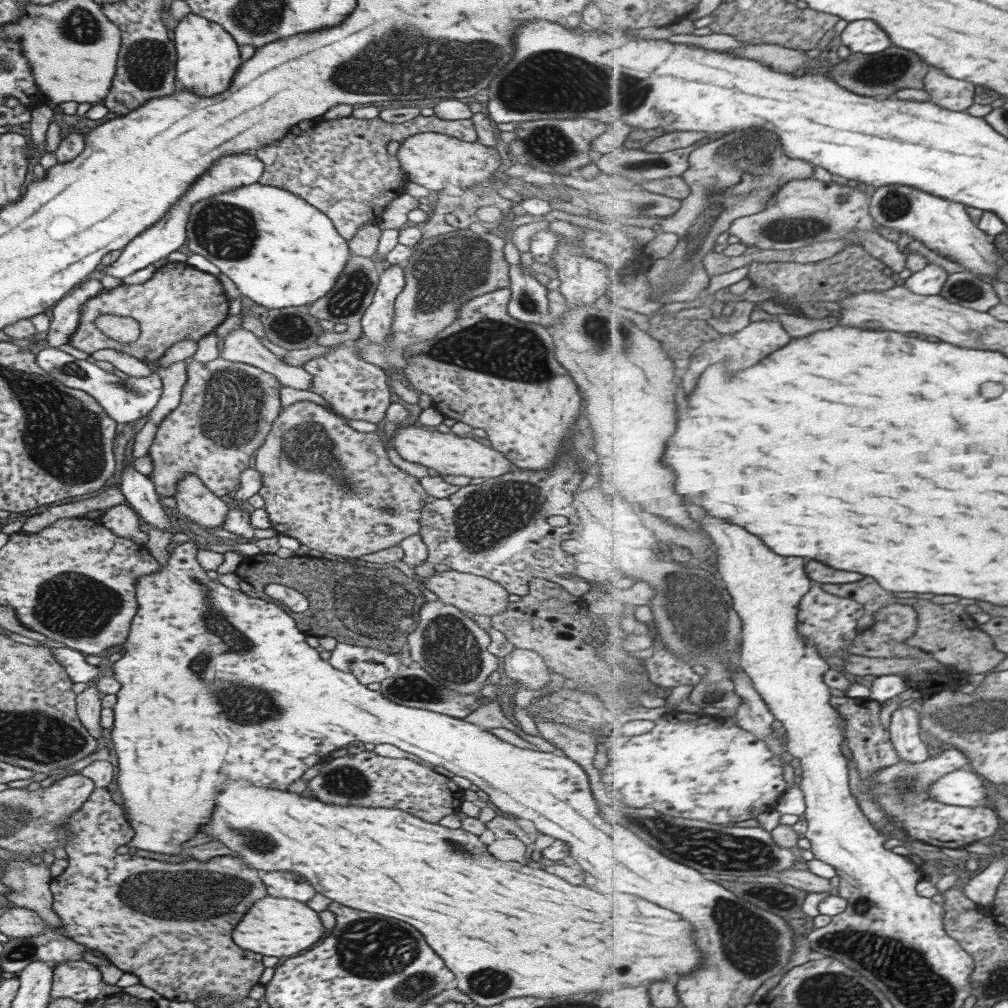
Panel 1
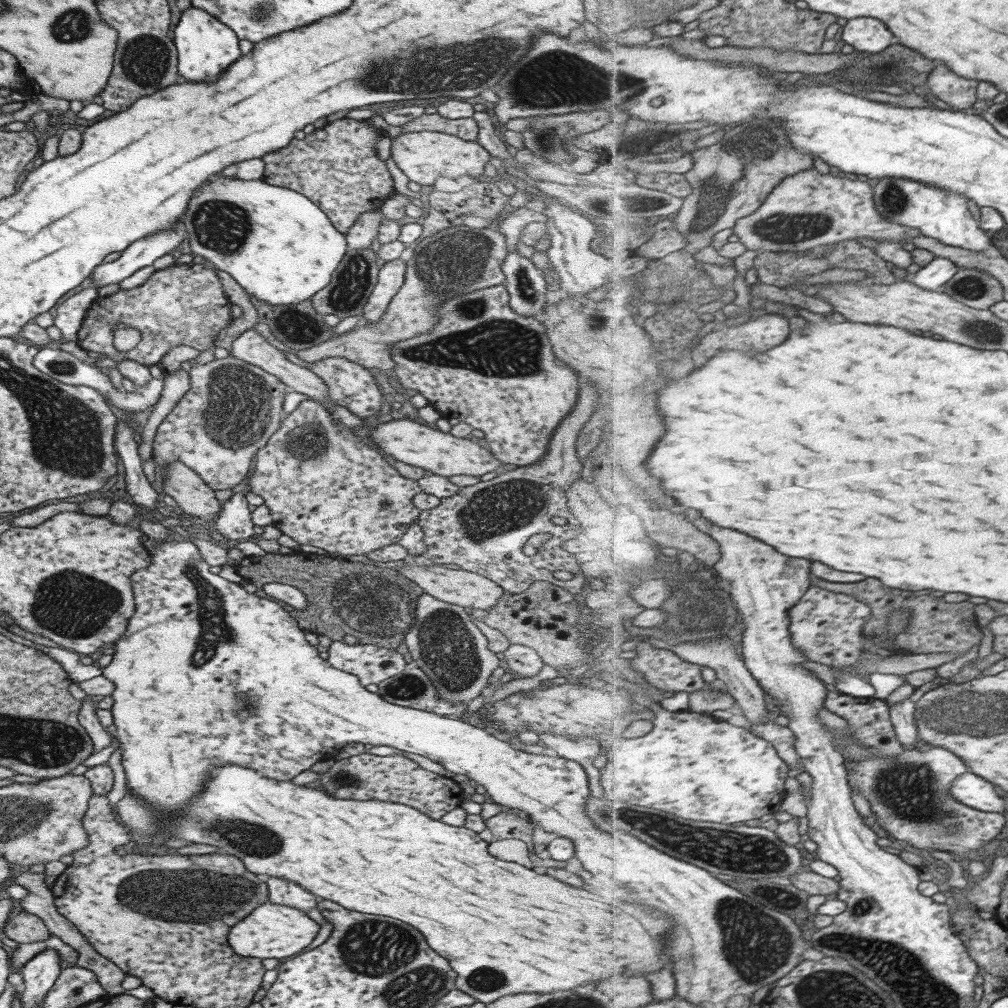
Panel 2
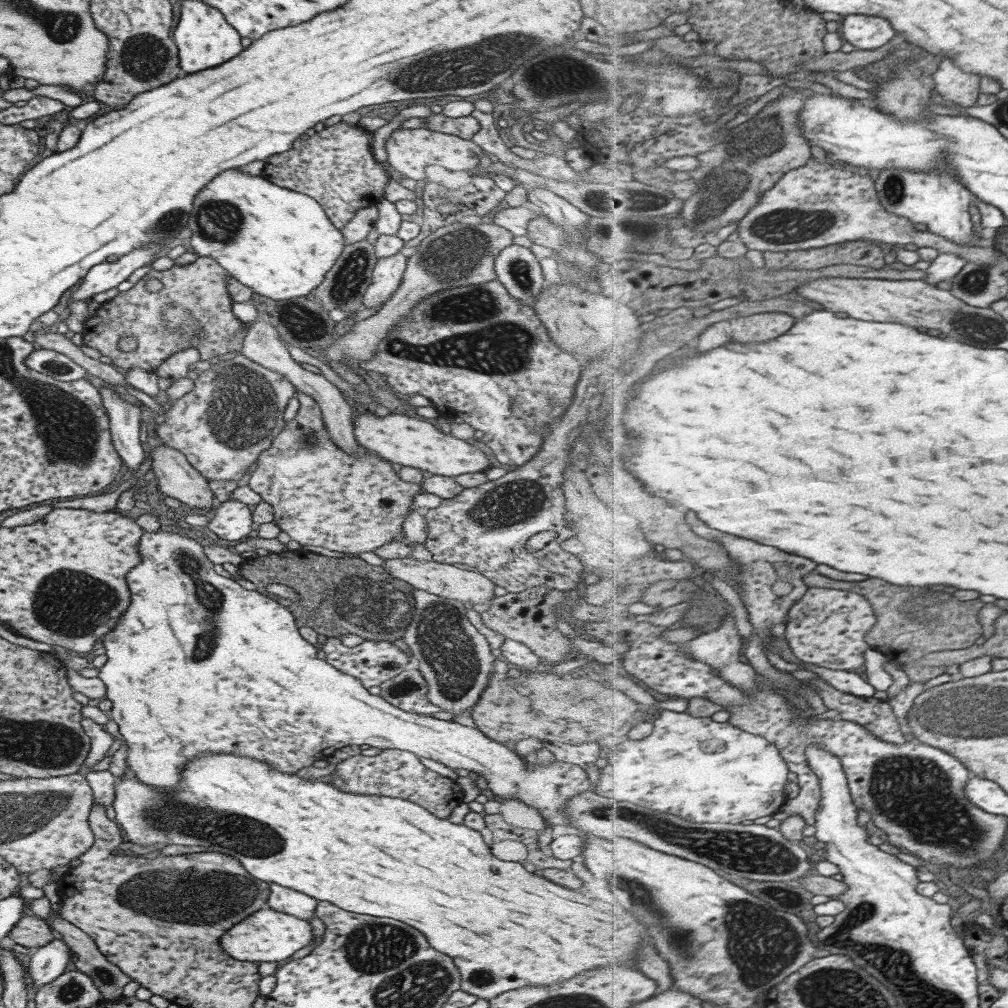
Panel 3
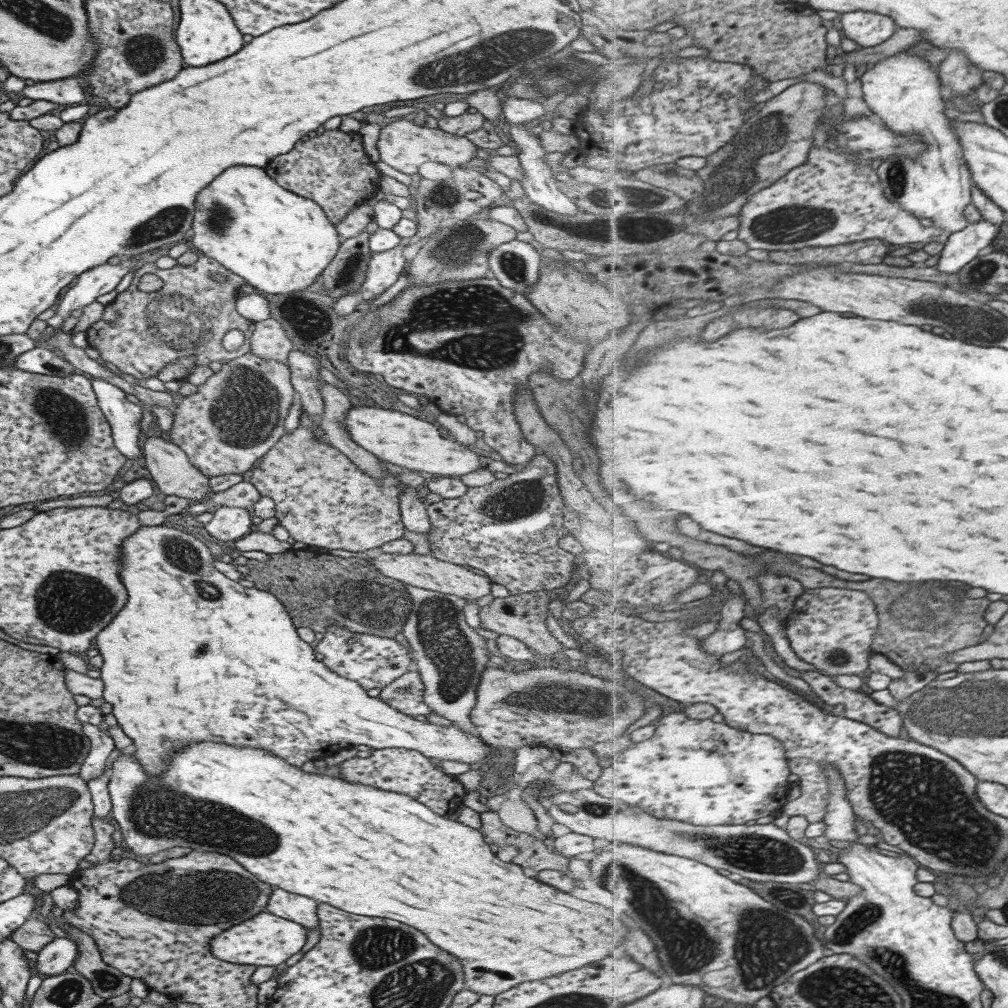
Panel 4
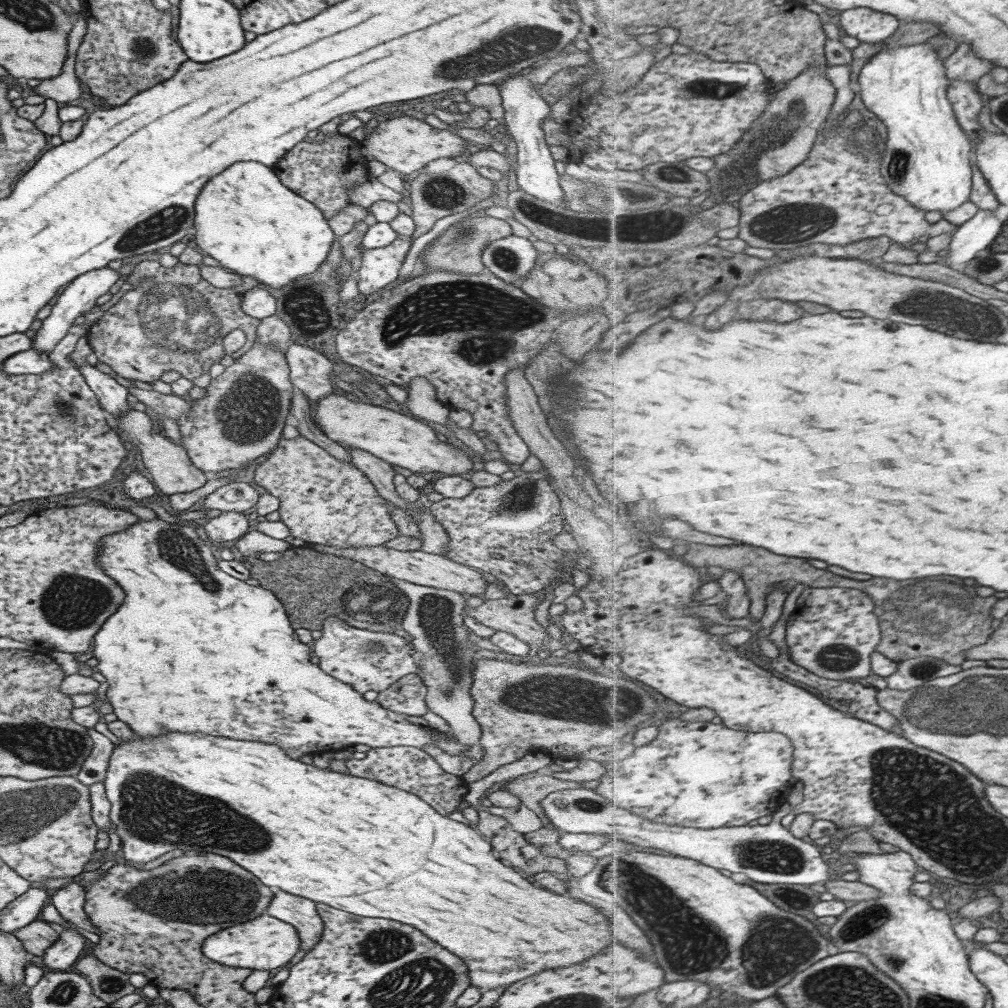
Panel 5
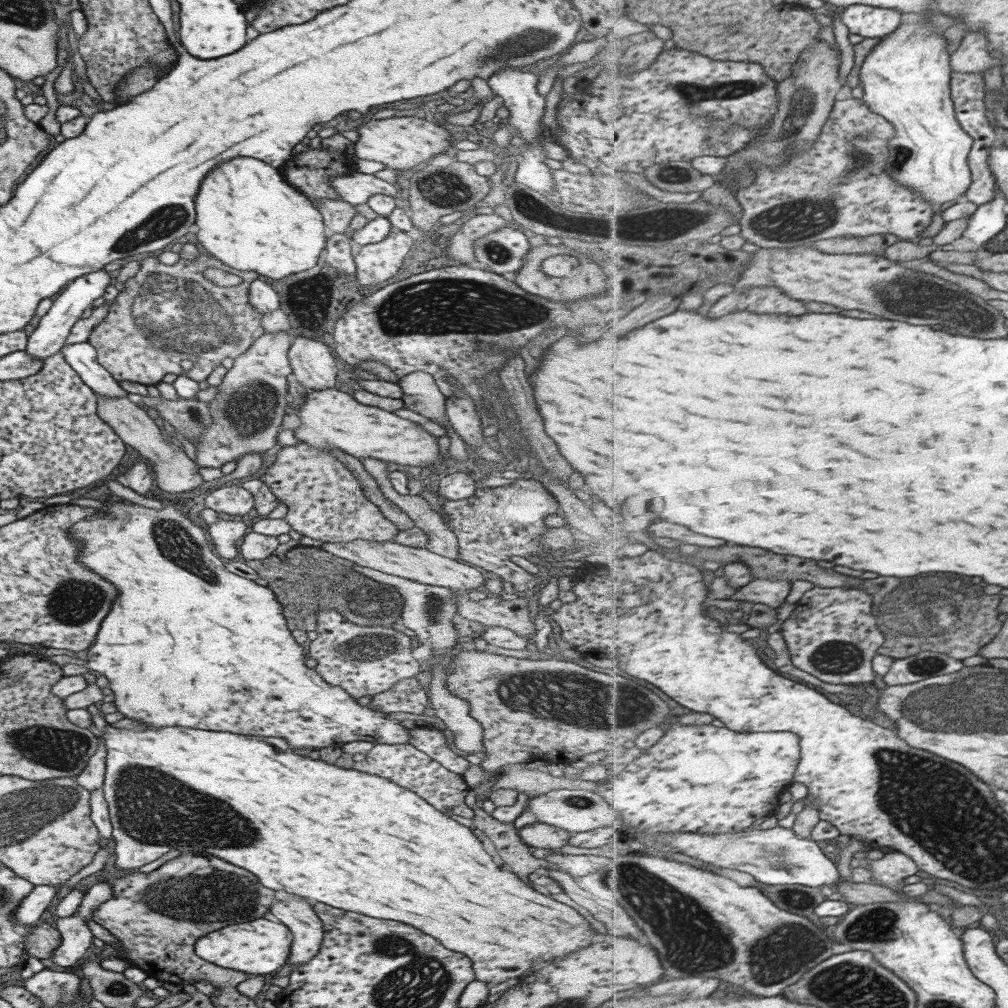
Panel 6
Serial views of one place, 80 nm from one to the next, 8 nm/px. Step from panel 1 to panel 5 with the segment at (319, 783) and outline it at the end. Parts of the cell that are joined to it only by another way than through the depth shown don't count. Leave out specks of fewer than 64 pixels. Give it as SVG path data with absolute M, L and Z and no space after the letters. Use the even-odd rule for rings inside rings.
M396 746L370 748L362 759L345 759L347 774L359 778L376 780L381 784L404 790L425 801L440 815L448 815L464 805L467 792L462 776L453 776L444 770L423 749Z

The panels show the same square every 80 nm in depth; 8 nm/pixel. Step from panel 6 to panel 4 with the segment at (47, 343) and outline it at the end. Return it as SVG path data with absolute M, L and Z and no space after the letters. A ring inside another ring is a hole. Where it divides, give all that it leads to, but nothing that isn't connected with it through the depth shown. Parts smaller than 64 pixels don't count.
M125 257L121 258L121 262L115 266L108 263L94 266L75 278L73 286L59 298L53 316L46 320L46 324L52 328L49 335L62 332L61 322L69 316L69 312L79 310L95 302L97 296L115 289L119 281L129 273L129 268L134 266L136 259L137 257Z

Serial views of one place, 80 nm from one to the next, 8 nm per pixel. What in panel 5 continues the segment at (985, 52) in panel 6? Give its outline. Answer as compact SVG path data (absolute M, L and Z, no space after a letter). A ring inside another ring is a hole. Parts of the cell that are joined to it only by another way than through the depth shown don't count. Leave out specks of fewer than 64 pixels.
M961 44L948 58L944 59L944 63L951 81L957 79L965 82L979 82L981 77L995 70L996 67L989 60L977 58L975 50L969 44Z

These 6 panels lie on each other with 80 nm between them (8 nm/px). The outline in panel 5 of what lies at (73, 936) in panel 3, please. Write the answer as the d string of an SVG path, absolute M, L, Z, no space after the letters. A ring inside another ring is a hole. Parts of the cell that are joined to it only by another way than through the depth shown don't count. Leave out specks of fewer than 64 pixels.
M94 955L80 959L72 969L88 980L91 992L99 1000L106 1002L107 1006L110 1002L119 1000L121 996L137 992L137 989L127 980L127 973L104 965Z

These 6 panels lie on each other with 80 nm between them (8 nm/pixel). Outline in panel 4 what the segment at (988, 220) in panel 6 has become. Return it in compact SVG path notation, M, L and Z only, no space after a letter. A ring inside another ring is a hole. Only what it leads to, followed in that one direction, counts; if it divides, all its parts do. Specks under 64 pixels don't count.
M982 216L977 222L969 223L963 230L951 234L936 264L937 268L944 273L959 274L995 240L997 231L998 225Z

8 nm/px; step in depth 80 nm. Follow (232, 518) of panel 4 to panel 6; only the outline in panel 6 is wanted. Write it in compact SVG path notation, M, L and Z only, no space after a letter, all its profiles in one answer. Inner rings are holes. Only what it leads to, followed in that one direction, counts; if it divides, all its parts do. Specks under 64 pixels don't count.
M219 519L217 522L208 524L206 536L216 552L227 561L233 560L237 549L233 542L245 535L247 526L241 521L225 521Z

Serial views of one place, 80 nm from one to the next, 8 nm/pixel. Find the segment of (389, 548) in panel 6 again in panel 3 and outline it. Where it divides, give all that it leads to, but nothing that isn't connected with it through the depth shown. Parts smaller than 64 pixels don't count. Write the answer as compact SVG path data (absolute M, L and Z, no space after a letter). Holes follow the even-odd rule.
M407 555L405 558L383 559L383 566L386 574L397 580L401 580L411 589L427 592L437 597L443 597L447 600L453 600L464 604L489 604L493 598L493 589L495 585L477 571L467 571L456 568L445 563L438 563L433 560L416 560Z

